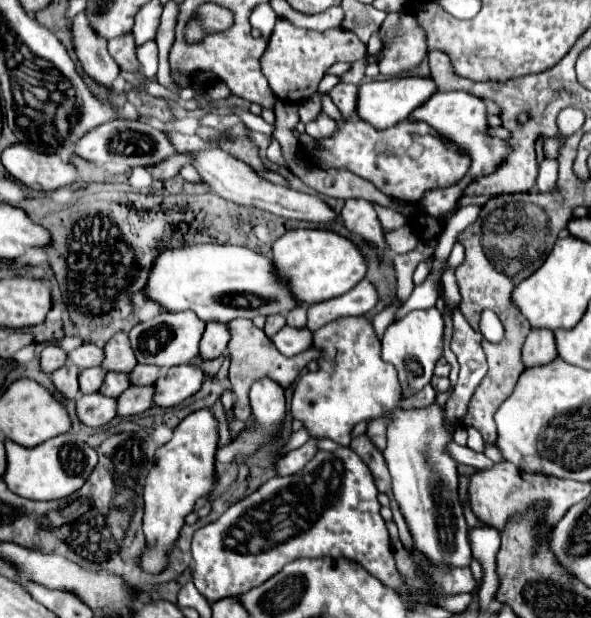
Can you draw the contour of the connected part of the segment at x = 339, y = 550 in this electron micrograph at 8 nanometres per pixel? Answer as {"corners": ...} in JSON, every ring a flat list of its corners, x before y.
{"corners":[[350,448,318,452,300,472,270,478,254,494,232,504,216,522,198,528,192,538,194,584,198,592,208,598,208,602,248,592,298,558,322,556,356,560,366,572,376,576,380,582,386,582,388,588,398,590,402,586,402,574,394,564,394,552,390,548,390,534,384,518,380,516,374,478,368,466,362,464,362,460,350,452]]}

